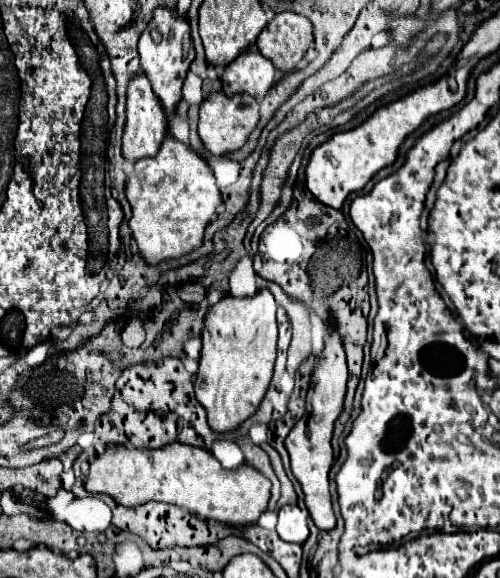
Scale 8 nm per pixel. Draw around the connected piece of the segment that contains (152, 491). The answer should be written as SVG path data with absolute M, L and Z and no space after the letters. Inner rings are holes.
M169 443L161 449L107 449L91 461L85 489L89 493L105 493L125 507L161 501L183 507L197 517L235 527L257 523L271 497L271 481L251 465L223 469L211 451L183 443Z

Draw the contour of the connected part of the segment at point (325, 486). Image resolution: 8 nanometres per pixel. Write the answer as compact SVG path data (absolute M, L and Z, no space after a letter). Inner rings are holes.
M333 331L325 339L323 357L317 363L317 369L311 377L311 387L307 393L307 413L303 419L297 421L297 425L291 429L291 433L285 439L285 447L291 457L291 469L297 481L303 487L307 509L319 529L333 529L335 527L335 515L331 505L331 491L329 491L329 469L333 463L333 425L337 417L343 411L343 401L347 393L347 361L345 351L341 345L339 335Z

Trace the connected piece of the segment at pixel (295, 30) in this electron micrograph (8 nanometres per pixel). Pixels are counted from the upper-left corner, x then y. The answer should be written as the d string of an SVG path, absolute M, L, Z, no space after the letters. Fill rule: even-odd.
M285 11L273 17L273 21L257 37L257 49L267 57L281 73L289 73L303 59L305 51L313 43L311 21L303 15Z

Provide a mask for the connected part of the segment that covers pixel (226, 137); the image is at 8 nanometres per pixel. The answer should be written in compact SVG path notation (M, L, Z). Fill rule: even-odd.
M209 93L199 111L199 137L211 155L239 151L259 121L259 103L249 95L227 97L225 93Z

